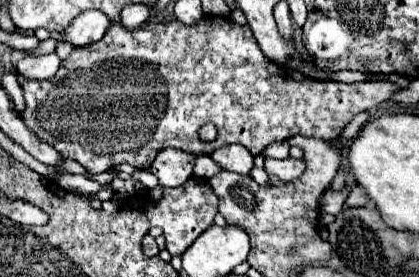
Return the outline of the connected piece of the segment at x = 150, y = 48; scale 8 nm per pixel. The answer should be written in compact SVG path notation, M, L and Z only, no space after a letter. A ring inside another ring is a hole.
M204 16L194 26L186 26L178 20L168 24L144 22L136 30L128 30L118 22L106 30L100 42L74 48L72 54L60 62L52 78L30 80L18 76L18 82L26 98L22 120L28 128L32 128L42 142L54 146L64 158L70 156L92 174L106 172L120 162L134 168L150 168L156 154L164 148L178 148L200 156L212 154L228 144L242 144L258 156L268 144L288 140L296 134L334 140L354 114L376 108L398 90L392 82L342 84L314 80L298 70L278 66L262 56L250 28L236 24L230 16ZM206 122L214 122L218 128L218 138L214 142L202 142L198 138L198 128Z

